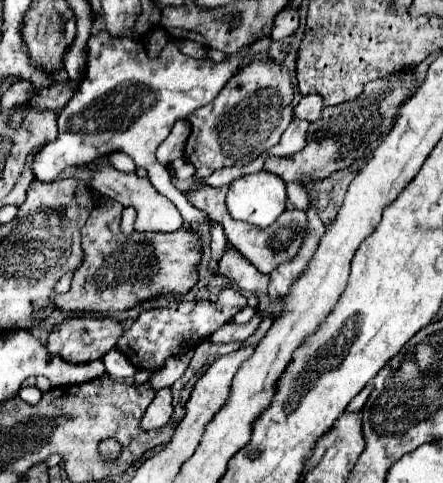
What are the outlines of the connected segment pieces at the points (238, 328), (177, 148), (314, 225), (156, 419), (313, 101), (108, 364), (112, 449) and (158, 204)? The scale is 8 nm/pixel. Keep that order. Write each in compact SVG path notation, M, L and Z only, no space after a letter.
M257 306L257 312L255 312L255 316L253 316L249 322L245 322L245 324L227 322L227 324L223 324L217 332L213 332L213 336L211 336L209 340L211 340L211 342L235 342L235 340L247 340L247 338L255 332L255 328L259 326L259 322L261 322L261 308Z
M187 120L175 122L171 134L169 134L169 136L161 142L161 146L159 146L157 156L159 156L159 162L161 162L161 164L169 166L173 160L177 160L177 158L183 156L183 148L185 148L185 142L187 142L189 132L191 132L191 130L189 130Z
M309 198L307 218L309 218L309 230L311 230L311 232L305 236L305 242L303 242L303 246L299 248L299 252L297 252L291 260L287 260L287 264L281 264L279 268L275 268L275 272L269 274L267 294L269 294L271 300L283 298L283 296L289 292L293 280L297 280L299 272L307 266L307 262L311 260L311 256L315 254L315 250L317 250L317 246L319 246L321 236L323 236L325 230L327 230L327 228L323 226L323 222L319 220L319 216L317 216L317 202L311 200L311 198Z
M163 388L161 392L157 392L154 400L147 407L147 412L141 420L141 428L143 430L161 428L171 418L171 412L173 412L173 408L171 408L171 388Z
M307 94L307 96L303 96L301 102L297 104L295 116L301 118L301 120L315 122L315 120L319 120L319 114L323 112L323 108L325 108L323 96L319 96L319 94Z
M117 348L107 352L107 356L103 356L103 364L105 364L107 374L115 378L131 378L137 372L137 368Z
M103 440L103 444L99 444L99 454L107 460L115 460L115 456L119 456L121 450L123 448L117 440Z
M95 162L91 164L91 186L101 192L101 196L109 196L111 200L123 204L123 206L133 206L137 210L137 220L135 220L135 230L139 232L173 232L177 228L181 228L185 222L179 214L179 210L175 208L175 204L171 200L167 200L165 196L161 196L147 178L139 178L135 172L123 174L119 170L115 170L111 164L107 162Z

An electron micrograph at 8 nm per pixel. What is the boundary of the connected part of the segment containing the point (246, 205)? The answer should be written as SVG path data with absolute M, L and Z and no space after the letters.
M271 172L237 178L227 192L227 210L235 220L271 226L285 212L285 182Z

